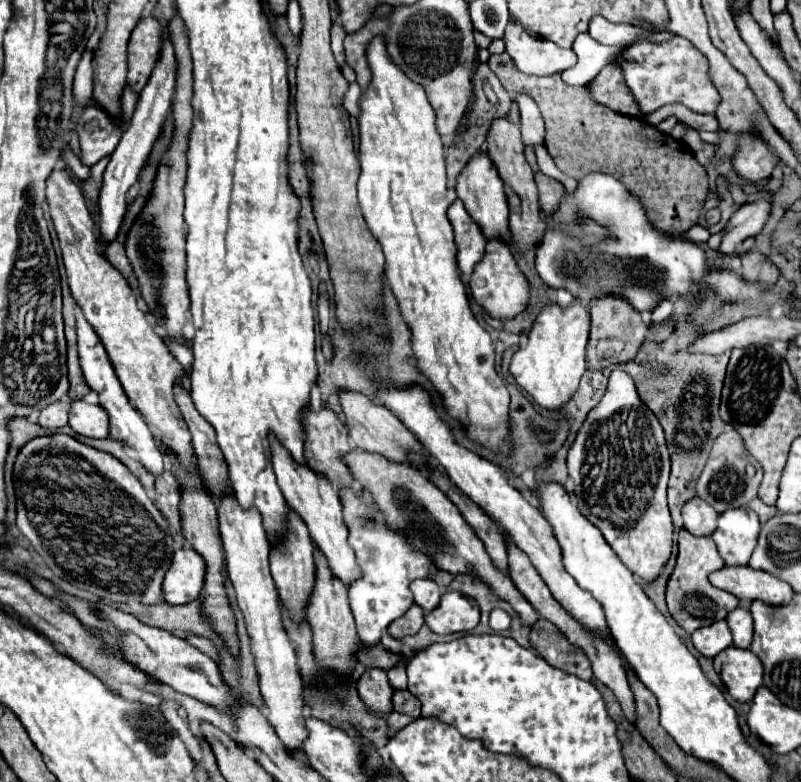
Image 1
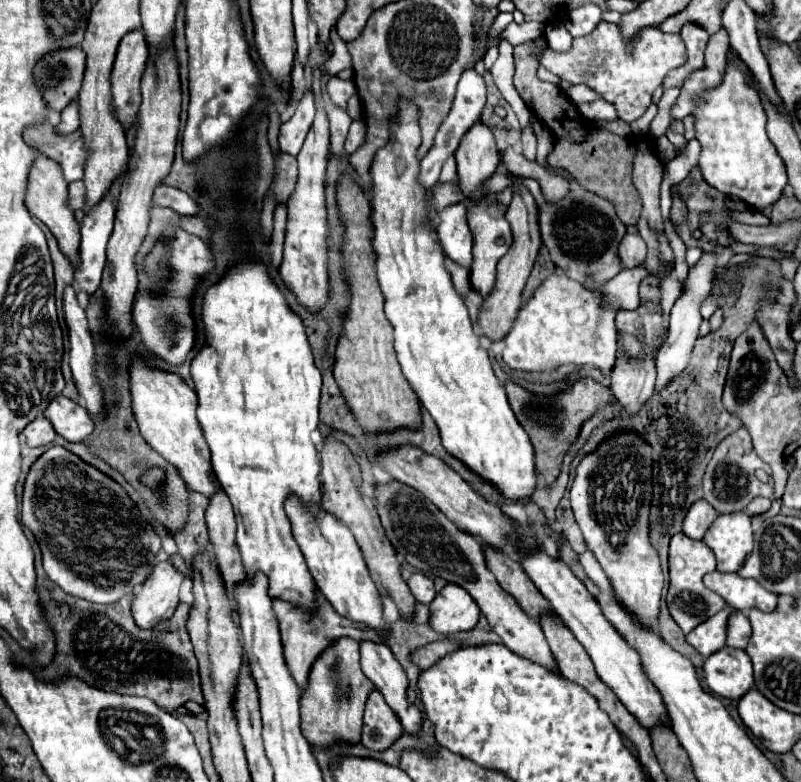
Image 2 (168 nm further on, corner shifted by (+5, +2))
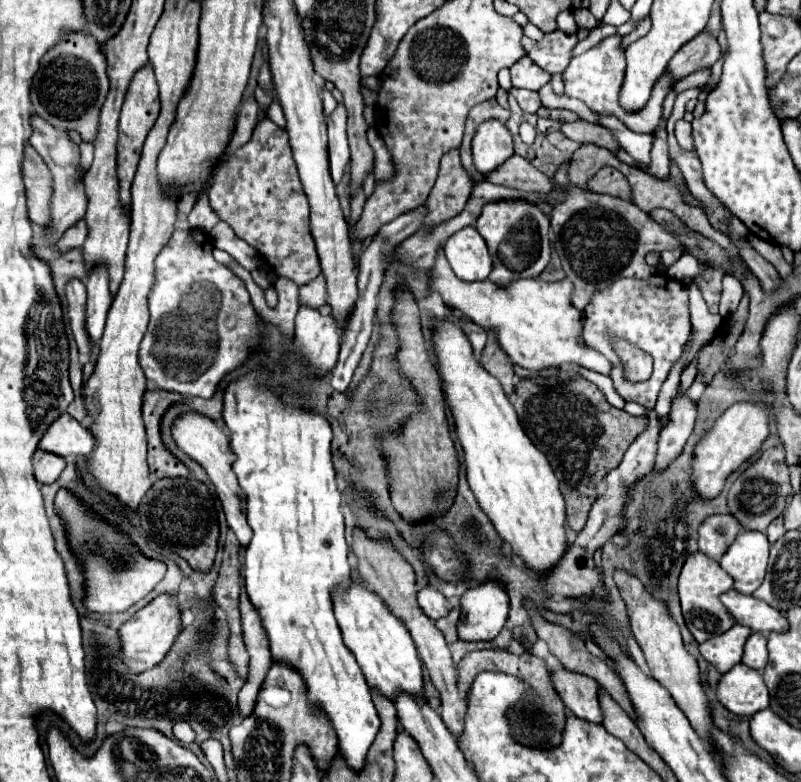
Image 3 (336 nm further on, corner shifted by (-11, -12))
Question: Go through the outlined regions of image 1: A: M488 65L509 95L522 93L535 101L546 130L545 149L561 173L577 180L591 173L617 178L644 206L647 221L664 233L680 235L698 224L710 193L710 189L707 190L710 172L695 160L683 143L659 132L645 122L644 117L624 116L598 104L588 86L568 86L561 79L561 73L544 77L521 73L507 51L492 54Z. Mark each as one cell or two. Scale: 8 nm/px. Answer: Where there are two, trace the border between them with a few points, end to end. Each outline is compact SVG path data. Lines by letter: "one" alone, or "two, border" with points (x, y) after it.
A: one

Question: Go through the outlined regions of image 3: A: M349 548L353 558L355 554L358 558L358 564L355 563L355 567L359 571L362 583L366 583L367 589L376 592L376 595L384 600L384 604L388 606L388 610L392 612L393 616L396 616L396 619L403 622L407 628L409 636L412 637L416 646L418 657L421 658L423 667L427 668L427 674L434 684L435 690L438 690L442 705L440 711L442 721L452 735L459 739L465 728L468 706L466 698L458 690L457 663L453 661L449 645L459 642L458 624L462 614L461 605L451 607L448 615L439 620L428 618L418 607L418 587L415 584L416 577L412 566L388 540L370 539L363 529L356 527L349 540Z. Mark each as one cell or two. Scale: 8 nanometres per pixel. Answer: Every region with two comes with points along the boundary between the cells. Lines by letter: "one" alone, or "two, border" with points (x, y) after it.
A: two, border (435, 620), (435, 627), (449, 644)

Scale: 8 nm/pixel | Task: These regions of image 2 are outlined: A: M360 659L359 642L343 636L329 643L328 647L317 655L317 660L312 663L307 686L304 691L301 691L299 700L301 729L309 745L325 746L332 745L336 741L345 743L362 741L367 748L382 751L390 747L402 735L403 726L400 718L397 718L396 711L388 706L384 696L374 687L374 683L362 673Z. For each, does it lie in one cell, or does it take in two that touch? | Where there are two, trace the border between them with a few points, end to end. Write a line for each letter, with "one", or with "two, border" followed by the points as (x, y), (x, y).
A: two, border (373, 686), (367, 694), (363, 707), (362, 725), (360, 728), (361, 740)

